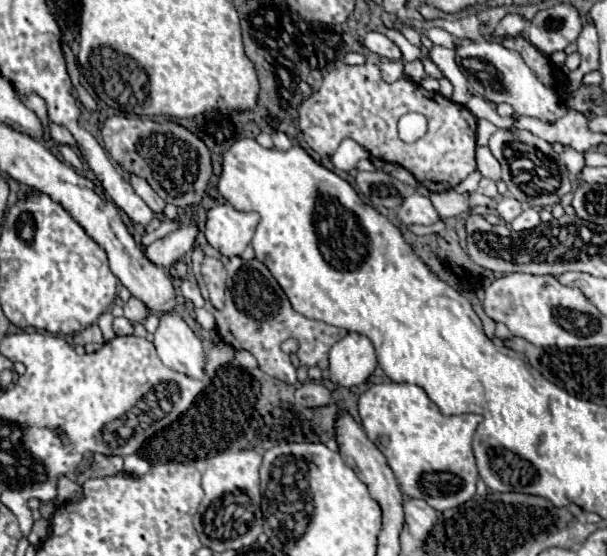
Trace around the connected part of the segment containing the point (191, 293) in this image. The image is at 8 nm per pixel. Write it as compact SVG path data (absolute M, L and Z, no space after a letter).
M182 281L180 291L182 291L182 295L186 299L190 299L194 303L194 307L204 307L204 297L202 297L202 293L200 293L200 289L196 285L192 285L188 281Z

